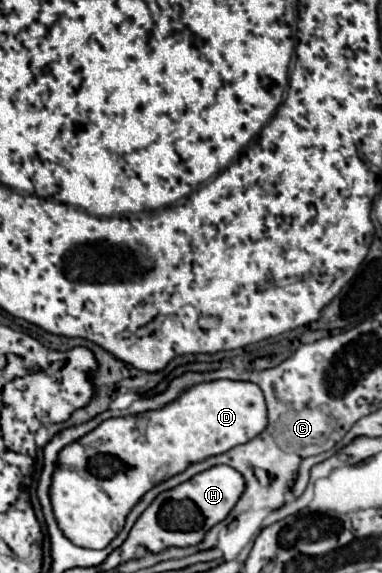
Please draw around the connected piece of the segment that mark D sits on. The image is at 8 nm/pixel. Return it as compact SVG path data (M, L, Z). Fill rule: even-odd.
M241 380L201 382L187 388L179 398L159 410L147 410L135 416L103 420L95 430L65 446L57 456L55 472L51 476L49 486L49 498L53 514L57 518L57 526L61 526L61 532L75 546L101 550L119 534L125 524L125 516L147 490L183 472L193 462L201 462L209 456L223 454L237 444L249 442L251 438L261 434L265 426L267 408L261 388L253 382Z

